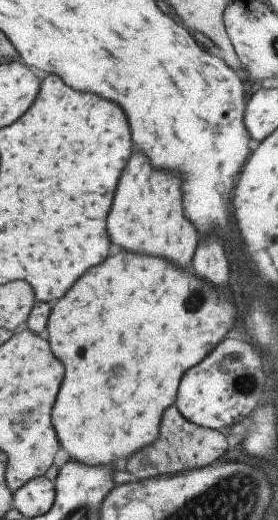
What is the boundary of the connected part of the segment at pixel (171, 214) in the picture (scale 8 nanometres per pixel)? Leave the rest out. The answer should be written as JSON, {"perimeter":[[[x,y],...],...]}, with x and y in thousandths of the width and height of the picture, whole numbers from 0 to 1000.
{"perimeter":[[[471,294],[450,325],[435,329],[399,402],[385,410],[385,452],[399,467],[450,483],[565,490],[665,513],[687,502],[709,452],[701,437],[651,410],[644,340],[550,325],[514,294]]]}

